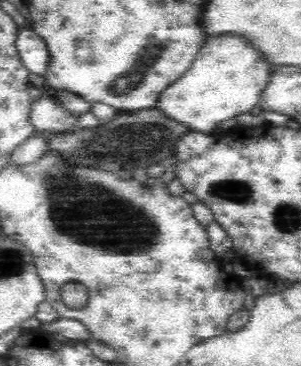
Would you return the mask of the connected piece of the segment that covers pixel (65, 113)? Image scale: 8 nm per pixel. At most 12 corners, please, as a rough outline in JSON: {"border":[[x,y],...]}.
{"border":[[46,94],[33,100],[30,121],[39,130],[66,133],[79,124]]}

